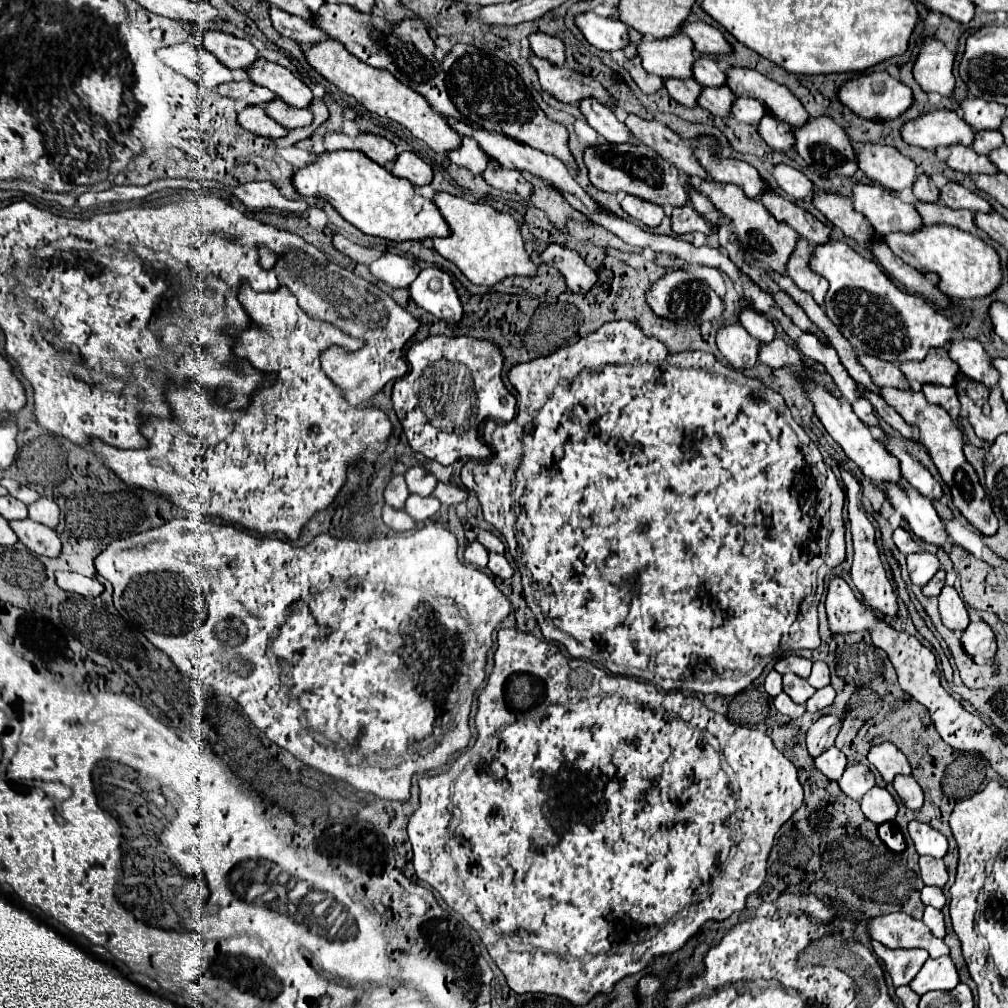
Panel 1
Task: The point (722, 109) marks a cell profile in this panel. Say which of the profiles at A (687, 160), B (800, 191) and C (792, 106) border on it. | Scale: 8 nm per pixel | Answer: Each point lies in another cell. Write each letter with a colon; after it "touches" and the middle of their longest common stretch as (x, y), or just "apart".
A: apart
B: apart
C: touches (730, 89)

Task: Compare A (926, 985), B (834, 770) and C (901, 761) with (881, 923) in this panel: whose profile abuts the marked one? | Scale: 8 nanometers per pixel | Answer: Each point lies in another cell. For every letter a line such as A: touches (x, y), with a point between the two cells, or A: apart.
A: touches (939, 956)
B: apart
C: apart

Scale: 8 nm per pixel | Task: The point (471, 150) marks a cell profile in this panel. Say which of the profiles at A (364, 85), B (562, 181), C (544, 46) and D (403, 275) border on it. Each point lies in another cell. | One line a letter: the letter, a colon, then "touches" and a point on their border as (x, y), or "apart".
A: touches (455, 148)
B: touches (477, 143)
C: apart
D: apart

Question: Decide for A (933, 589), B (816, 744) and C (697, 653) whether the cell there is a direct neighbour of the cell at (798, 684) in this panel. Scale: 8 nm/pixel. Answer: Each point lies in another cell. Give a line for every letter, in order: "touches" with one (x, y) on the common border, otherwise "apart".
A: apart
B: apart
C: apart

